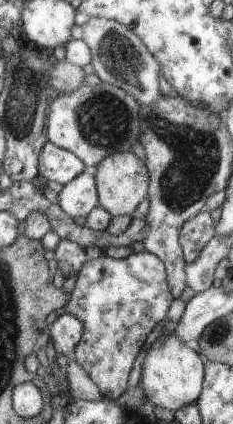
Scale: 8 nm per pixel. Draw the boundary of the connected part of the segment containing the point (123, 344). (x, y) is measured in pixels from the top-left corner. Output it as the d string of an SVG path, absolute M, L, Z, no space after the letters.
M150 252L131 253L127 258L114 259L102 255L84 262L77 275L74 290L64 305L67 313L80 318L84 323L83 339L75 347L72 357L86 371L90 379L98 386L104 398L116 401L128 387L128 373L132 371L132 363L144 345L144 339L150 335L146 329L154 329L158 321L166 317L166 311L172 303L172 294L166 281L167 269L163 260Z

